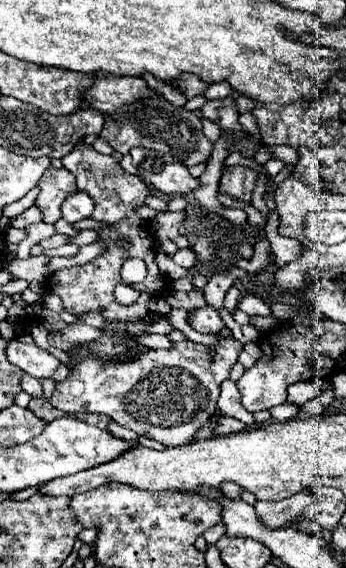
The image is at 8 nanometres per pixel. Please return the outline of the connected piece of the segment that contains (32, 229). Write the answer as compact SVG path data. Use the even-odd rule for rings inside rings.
M40 221L31 224L26 228L26 238L18 244L18 253L16 258L28 258L31 248L42 240L55 234L54 225Z

